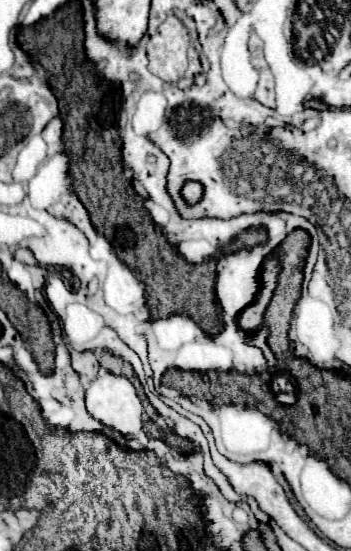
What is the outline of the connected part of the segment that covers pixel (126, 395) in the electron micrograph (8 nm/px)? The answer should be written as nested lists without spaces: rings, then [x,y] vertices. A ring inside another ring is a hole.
[[[101,370],[97,378],[89,384],[87,388],[87,410],[91,416],[101,420],[103,424],[119,430],[125,438],[137,436],[137,432],[143,426],[143,404],[137,396],[135,386],[131,384],[129,378],[111,374],[109,370]]]

